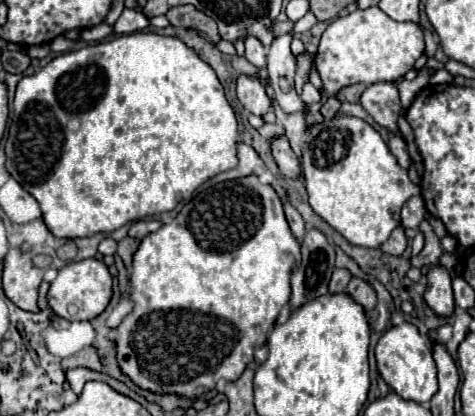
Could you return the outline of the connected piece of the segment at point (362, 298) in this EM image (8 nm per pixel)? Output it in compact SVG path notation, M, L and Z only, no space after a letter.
M352 277L352 281L348 283L346 293L348 293L366 313L372 311L374 305L376 305L376 293L374 293L374 289L372 289L366 281L362 281L362 279Z

